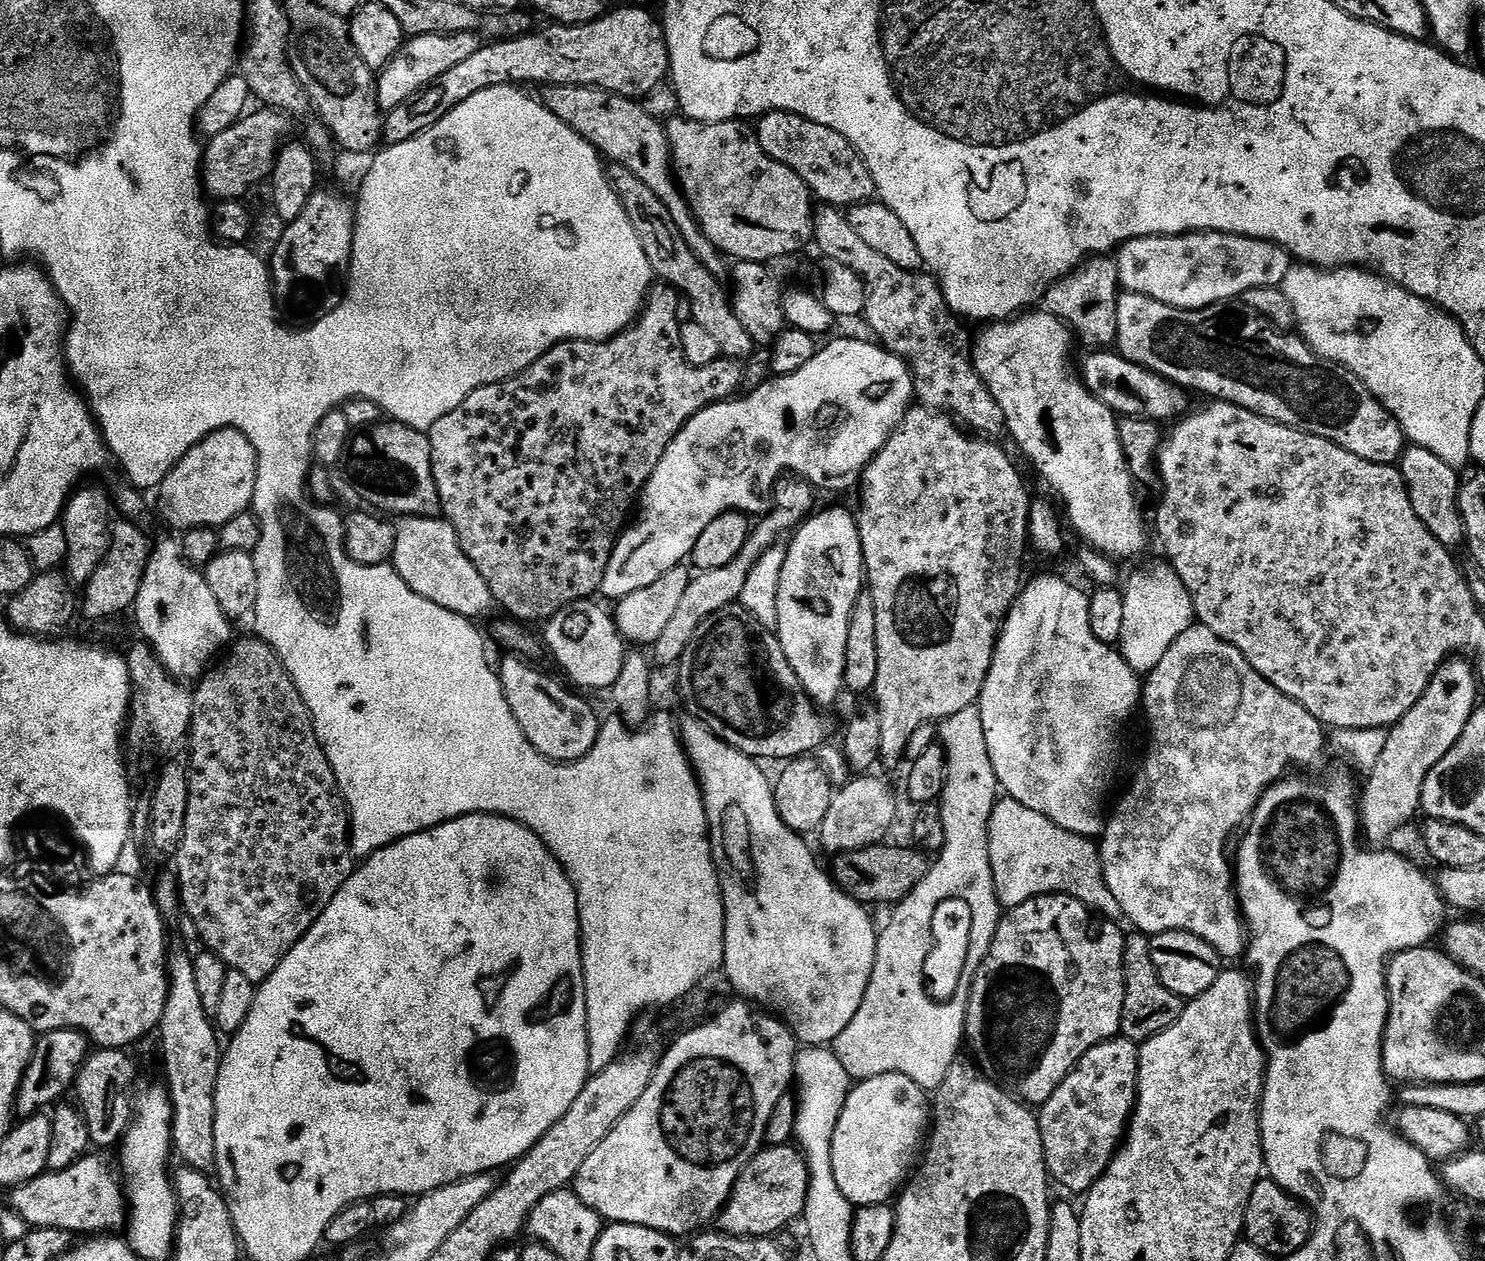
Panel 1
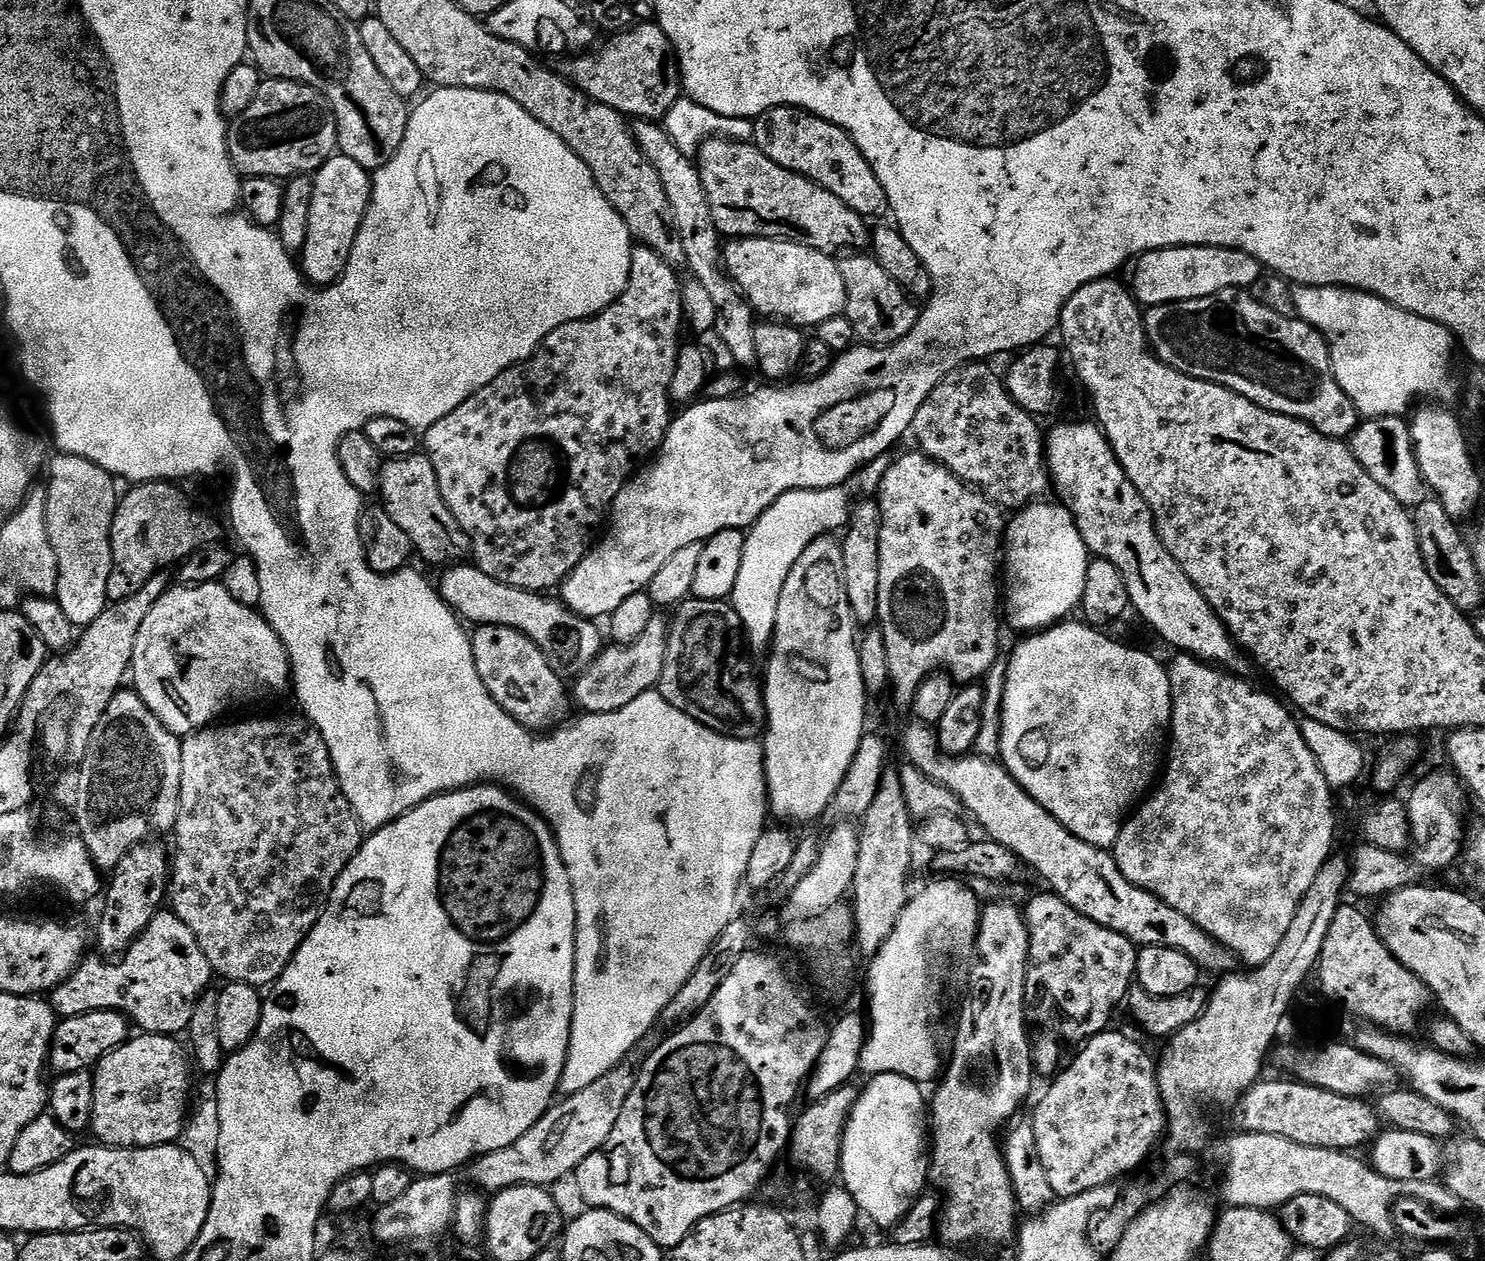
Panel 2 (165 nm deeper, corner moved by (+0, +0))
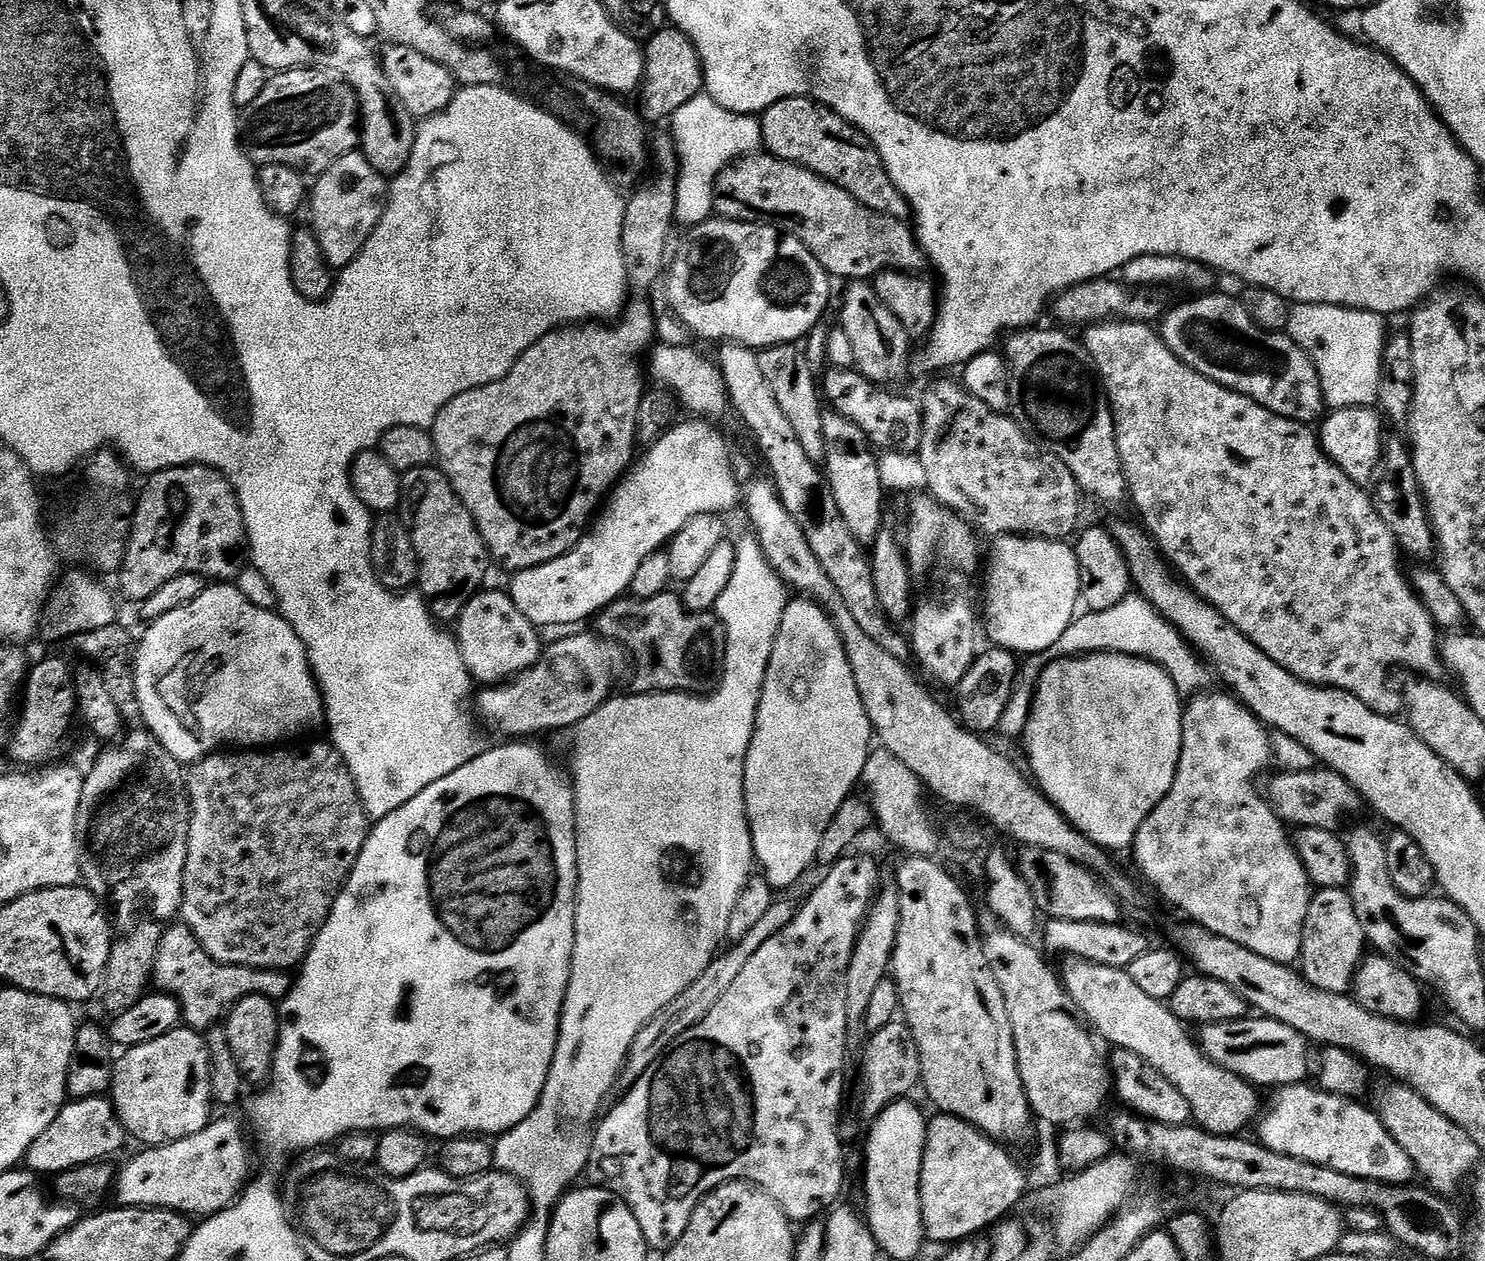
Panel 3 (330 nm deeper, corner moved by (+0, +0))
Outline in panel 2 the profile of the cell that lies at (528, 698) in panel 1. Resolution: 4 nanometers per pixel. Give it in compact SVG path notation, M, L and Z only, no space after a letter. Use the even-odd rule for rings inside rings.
M482 624L475 631L470 639L478 678L482 678L494 702L498 702L506 714L513 716L529 732L540 734L563 725L569 719L570 692L564 689L561 673L552 668L539 646L510 626Z

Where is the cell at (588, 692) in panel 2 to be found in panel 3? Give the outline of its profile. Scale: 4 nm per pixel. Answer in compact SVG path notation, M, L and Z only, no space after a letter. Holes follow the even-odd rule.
M591 635L556 640L543 649L539 662L530 670L505 683L485 687L474 700L479 723L501 732L504 738L536 738L539 732L575 729L610 699L616 675L623 670L624 660L626 664L626 653L619 644Z

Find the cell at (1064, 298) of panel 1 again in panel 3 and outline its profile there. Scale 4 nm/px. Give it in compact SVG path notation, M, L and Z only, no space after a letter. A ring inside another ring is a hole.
M1105 320L1103 324L1089 324L1083 329L1084 336L1082 335L1082 343L1084 349L1088 352L1088 356L1093 362L1096 369L1096 374L1100 382L1100 387L1103 388L1105 396L1108 397L1108 405L1112 411L1114 418L1114 426L1116 427L1116 445L1118 446L1118 454L1120 461L1124 467L1124 477L1128 483L1128 490L1130 493L1131 503L1136 503L1136 508L1140 511L1140 516L1143 527L1150 533L1153 541L1158 545L1161 553L1166 557L1167 563L1171 565L1177 573L1181 572L1185 576L1187 587L1191 588L1193 592L1202 600L1208 601L1213 604L1220 613L1227 620L1232 623L1237 630L1246 638L1250 638L1250 642L1254 642L1254 646L1258 646L1258 650L1262 650L1262 654L1266 654L1270 658L1274 658L1274 662L1278 662L1278 666L1282 666L1282 670L1290 670L1290 674L1294 674L1294 678L1298 678L1307 684L1317 684L1319 688L1341 688L1350 694L1354 694L1354 698L1358 698L1362 702L1366 702L1366 706L1370 706L1370 710L1374 710L1383 716L1390 716L1393 718L1399 717L1405 711L1404 707L1404 694L1401 685L1395 684L1392 681L1392 671L1395 668L1409 668L1412 674L1420 678L1427 678L1429 680L1439 681L1440 675L1446 672L1446 667L1442 659L1442 636L1438 631L1436 622L1430 610L1421 602L1420 595L1412 589L1412 581L1406 575L1406 568L1400 565L1400 556L1402 557L1402 549L1397 544L1394 534L1390 530L1390 526L1386 526L1386 522L1382 522L1382 518L1378 514L1373 497L1368 496L1363 487L1354 483L1342 469L1333 462L1328 455L1324 452L1324 447L1320 444L1320 437L1315 431L1312 432L1307 423L1299 420L1291 420L1285 416L1274 414L1270 410L1266 410L1258 402L1254 402L1250 398L1246 398L1237 392L1231 392L1229 388L1224 388L1218 382L1214 382L1210 378L1206 378L1202 374L1198 374L1190 366L1186 366L1175 354L1166 347L1164 339L1160 337L1159 331L1151 324L1139 324L1133 320Z

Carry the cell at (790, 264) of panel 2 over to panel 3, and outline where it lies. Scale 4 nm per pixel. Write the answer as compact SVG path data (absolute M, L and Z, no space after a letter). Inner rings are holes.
M713 218L702 222L698 226L687 229L683 233L684 241L680 245L675 245L674 255L666 268L666 284L668 280L668 304L672 307L672 312L693 332L696 336L701 336L704 340L716 340L715 342L727 342L730 344L744 344L747 348L759 350L762 348L773 348L775 344L796 344L803 341L813 328L821 323L824 311L828 308L828 303L832 300L833 277L828 271L798 242L798 238L789 236L780 231L779 228L772 228L769 224L747 224L737 220L725 220L723 218Z

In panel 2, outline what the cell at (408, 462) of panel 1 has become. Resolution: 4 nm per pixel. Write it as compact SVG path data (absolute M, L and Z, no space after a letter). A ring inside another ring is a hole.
M417 454L403 456L393 460L385 460L384 469L380 471L379 499L382 507L402 531L410 534L413 549L428 564L459 565L470 552L468 535L462 530L458 518L450 514L450 506L446 506L446 498L442 498L442 490L438 486L438 474L434 474L434 466L427 455Z

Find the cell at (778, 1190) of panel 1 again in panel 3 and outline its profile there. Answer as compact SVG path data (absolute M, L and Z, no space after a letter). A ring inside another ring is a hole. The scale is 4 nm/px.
M893 1022L882 1026L882 1030L871 1033L863 1045L864 1061L860 1064L860 1112L867 1118L875 1118L882 1114L896 1100L911 1097L912 1091L917 1091L920 1079L920 1052L916 1049L916 1043L908 1025L903 1022Z

